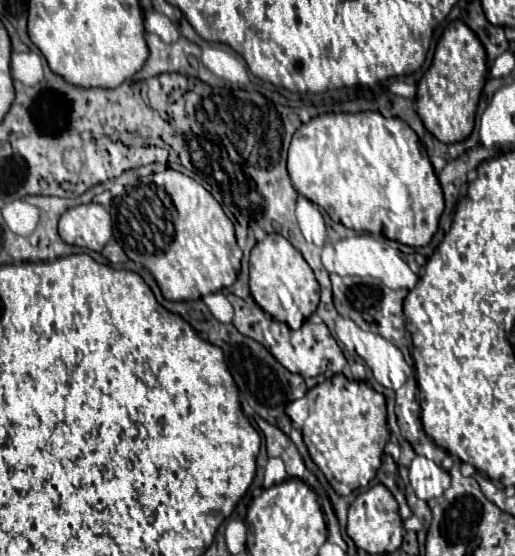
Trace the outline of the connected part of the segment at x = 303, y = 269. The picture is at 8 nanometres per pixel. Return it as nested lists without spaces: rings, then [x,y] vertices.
[[[270,233],[264,241],[256,243],[250,253],[250,293],[274,319],[286,323],[290,329],[300,329],[318,307],[320,287],[302,253],[288,239]]]

